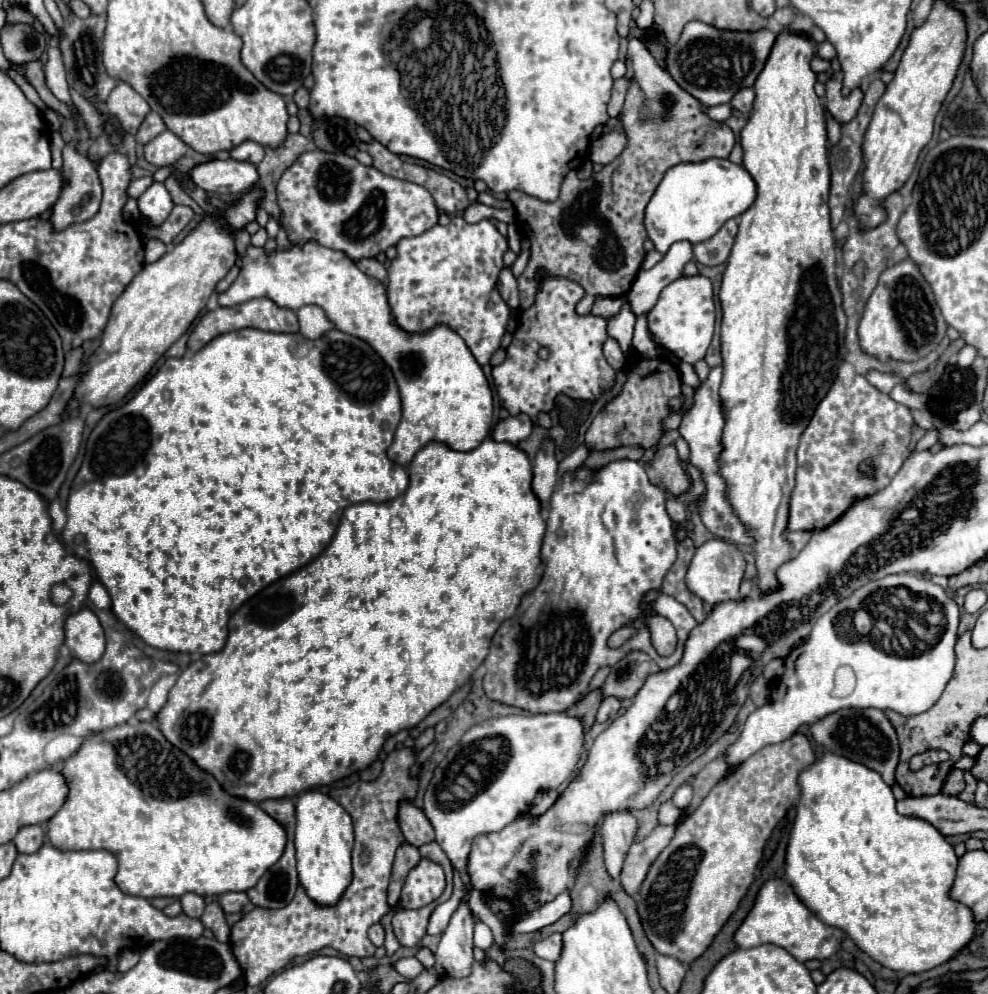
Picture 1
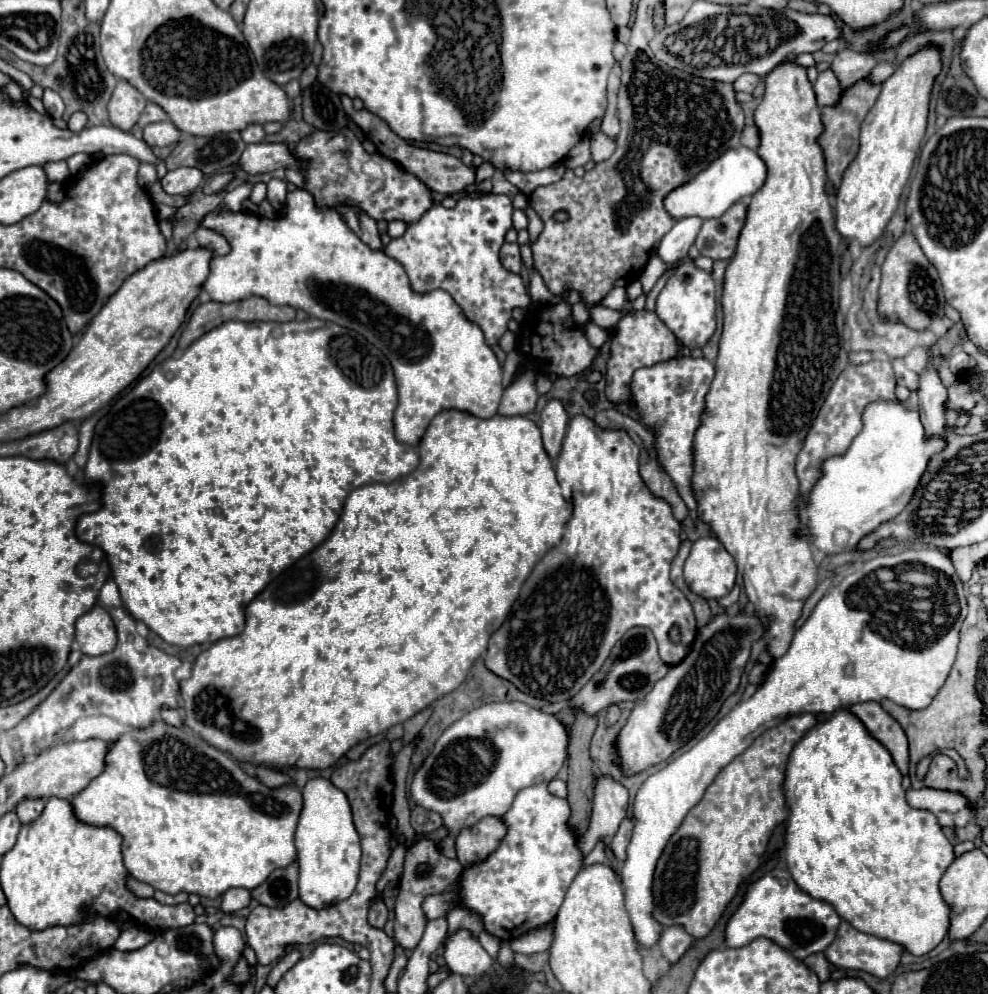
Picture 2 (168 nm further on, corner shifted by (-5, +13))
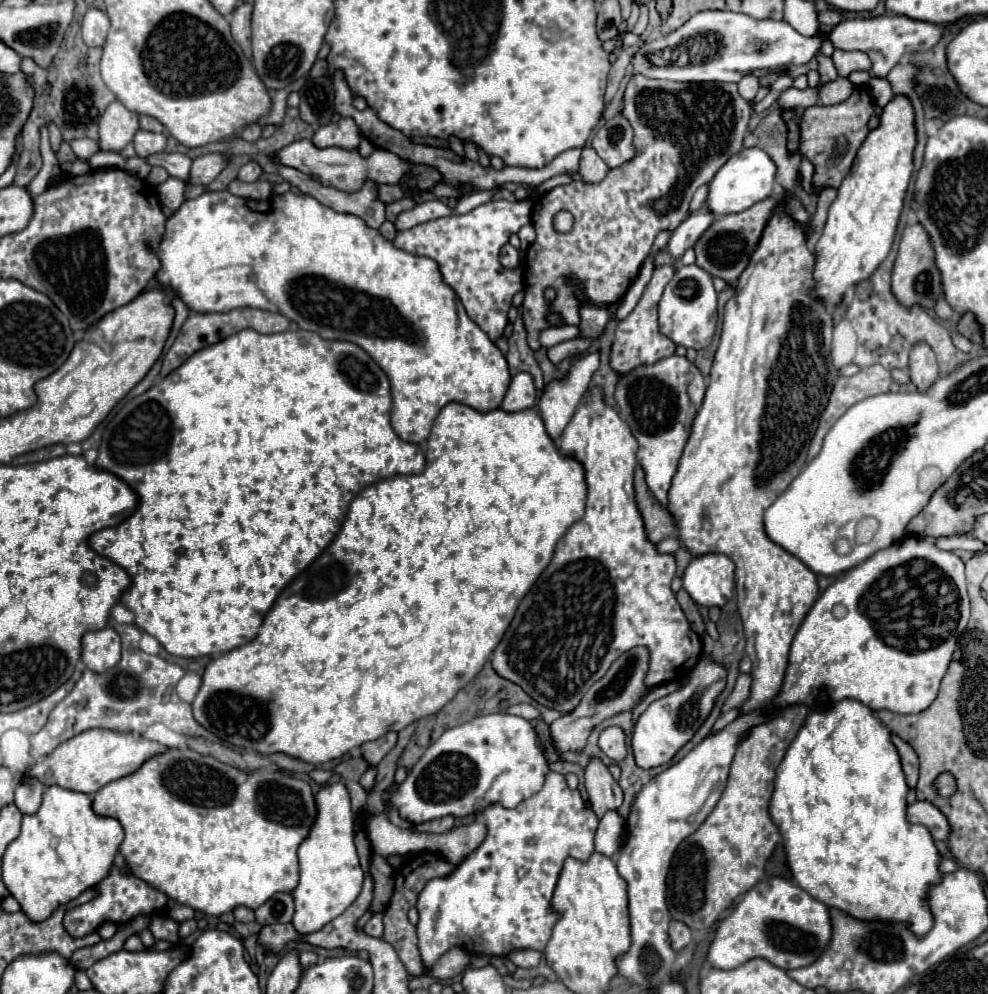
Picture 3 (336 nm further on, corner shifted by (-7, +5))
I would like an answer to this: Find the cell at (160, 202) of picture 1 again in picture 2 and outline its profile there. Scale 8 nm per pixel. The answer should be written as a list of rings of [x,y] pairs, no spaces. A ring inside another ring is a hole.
[[[179,167],[173,171],[167,171],[167,175],[161,179],[161,187],[167,195],[187,195],[193,193],[203,181],[203,173],[193,167]]]

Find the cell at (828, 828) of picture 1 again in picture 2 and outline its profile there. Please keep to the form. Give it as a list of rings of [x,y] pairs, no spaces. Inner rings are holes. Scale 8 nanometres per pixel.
[[[847,709],[835,711],[825,723],[817,723],[793,747],[789,763],[787,763],[787,771],[785,771],[785,797],[787,797],[787,807],[789,807],[787,837],[785,837],[785,841],[787,841],[787,845],[785,845],[785,859],[787,859],[787,867],[789,867],[795,883],[805,893],[809,893],[813,899],[827,901],[829,905],[833,905],[835,911],[839,913],[839,917],[849,921],[855,929],[859,929],[863,933],[869,933],[869,935],[879,935],[881,939],[891,939],[893,943],[899,943],[907,953],[913,953],[917,957],[929,953],[931,949],[935,949],[947,937],[947,931],[951,927],[951,907],[947,907],[947,903],[941,897],[939,881],[941,881],[945,869],[955,859],[953,845],[945,837],[943,829],[939,827],[939,823],[937,823],[935,815],[931,815],[931,811],[913,809],[913,807],[907,805],[905,789],[901,787],[901,773],[895,767],[889,751],[867,733],[863,723],[855,715],[851,715]]]

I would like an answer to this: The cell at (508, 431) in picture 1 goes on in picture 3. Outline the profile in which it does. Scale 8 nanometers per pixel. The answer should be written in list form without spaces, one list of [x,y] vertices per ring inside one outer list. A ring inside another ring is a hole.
[[[517,373],[511,379],[511,385],[509,385],[507,395],[501,403],[501,409],[509,411],[509,413],[523,411],[523,409],[533,407],[535,399],[537,399],[537,391],[533,385],[533,377],[529,373]]]

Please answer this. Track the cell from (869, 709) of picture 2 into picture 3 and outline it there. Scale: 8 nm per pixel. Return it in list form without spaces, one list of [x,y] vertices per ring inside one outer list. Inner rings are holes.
[[[893,735],[893,743],[901,755],[901,763],[903,763],[903,771],[905,771],[905,777],[907,777],[907,785],[911,789],[915,789],[917,785],[917,777],[919,777],[919,759],[917,759],[917,753],[903,741],[899,739],[897,735]]]

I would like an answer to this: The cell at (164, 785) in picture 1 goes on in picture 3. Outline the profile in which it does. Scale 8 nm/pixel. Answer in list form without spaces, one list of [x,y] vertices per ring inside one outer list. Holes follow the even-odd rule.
[[[187,747],[151,757],[135,773],[111,781],[95,793],[93,809],[121,821],[125,831],[121,855],[139,879],[163,891],[169,899],[215,917],[241,905],[257,909],[275,893],[291,893],[299,883],[297,847],[309,835],[317,817],[309,783],[283,773],[275,763],[241,771]]]

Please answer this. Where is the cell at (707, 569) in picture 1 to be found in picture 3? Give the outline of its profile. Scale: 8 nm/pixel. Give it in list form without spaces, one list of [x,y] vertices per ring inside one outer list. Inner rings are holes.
[[[725,555],[693,557],[683,575],[683,589],[703,607],[723,607],[735,587],[735,565]]]

